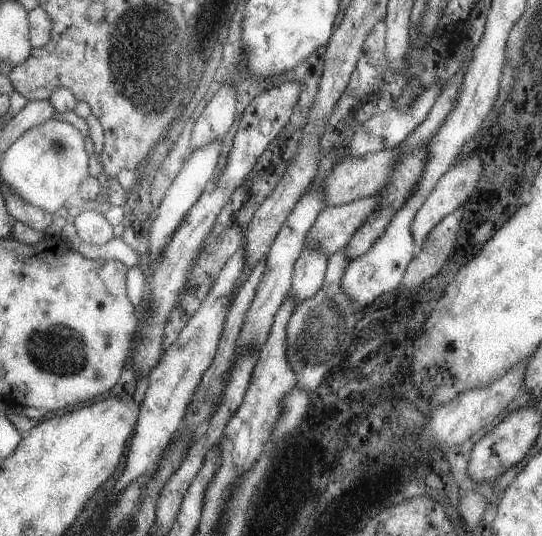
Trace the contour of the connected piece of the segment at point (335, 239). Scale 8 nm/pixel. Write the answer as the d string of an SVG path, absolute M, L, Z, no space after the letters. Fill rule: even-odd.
M378 194L337 207L325 206L307 233L304 247L321 249L327 257L347 245L353 233L379 207Z

